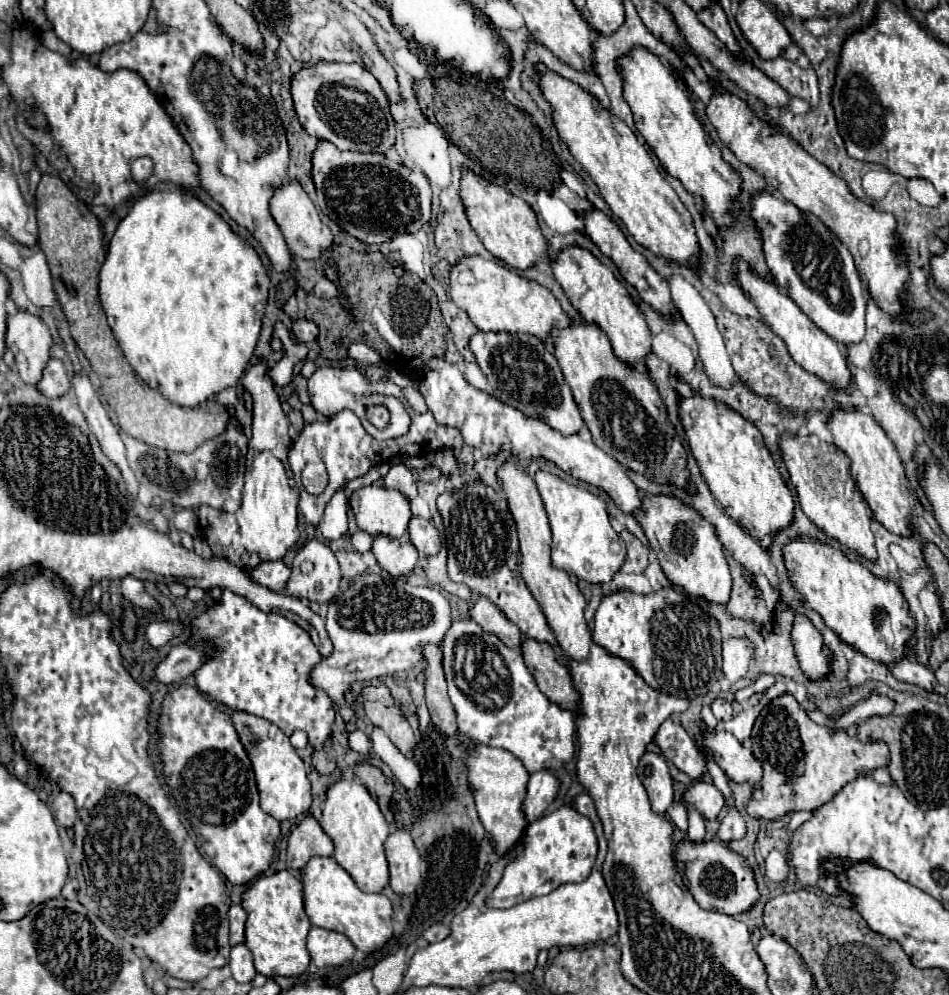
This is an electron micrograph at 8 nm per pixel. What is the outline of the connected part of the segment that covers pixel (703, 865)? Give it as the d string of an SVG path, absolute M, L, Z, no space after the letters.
M680 840L674 846L674 860L678 870L686 878L686 886L690 894L706 910L716 910L716 912L734 916L750 910L760 898L752 868L748 866L746 858L732 852L728 846L724 846L718 840L712 840L712 842Z

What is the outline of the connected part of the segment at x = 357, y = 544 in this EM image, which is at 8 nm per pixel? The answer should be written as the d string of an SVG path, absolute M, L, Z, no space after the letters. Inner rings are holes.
M356 532L352 538L350 538L352 546L364 554L364 552L370 552L372 550L372 536L370 534L364 534L364 532Z

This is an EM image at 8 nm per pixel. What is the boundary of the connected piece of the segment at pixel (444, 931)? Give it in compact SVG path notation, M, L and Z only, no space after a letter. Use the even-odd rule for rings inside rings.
M438 922L438 924L432 924L428 930L424 930L422 938L428 940L428 942L440 942L440 940L444 940L448 934L450 934L450 928Z

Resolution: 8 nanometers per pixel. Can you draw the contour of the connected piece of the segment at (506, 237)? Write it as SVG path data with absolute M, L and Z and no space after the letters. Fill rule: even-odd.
M464 170L460 194L474 232L478 234L478 238L484 242L486 250L492 256L496 256L506 266L516 270L528 270L536 266L540 260L548 258L550 244L538 226L538 218L534 210L522 198L508 194L498 184L486 182L482 176L468 170Z

